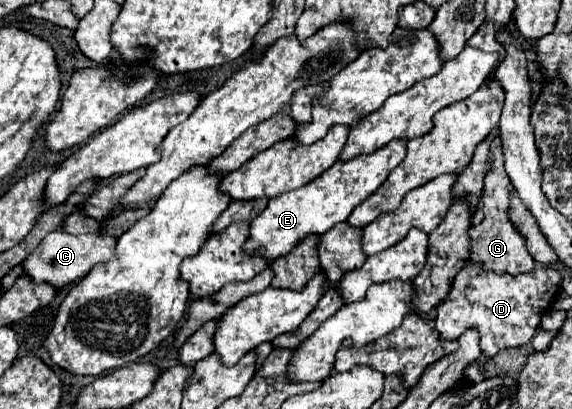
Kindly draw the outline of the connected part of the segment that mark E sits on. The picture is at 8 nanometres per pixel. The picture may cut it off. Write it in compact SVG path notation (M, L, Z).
M392 141L370 155L354 157L352 161L336 161L332 169L324 171L308 185L270 199L268 207L250 223L250 235L246 239L244 251L248 255L260 251L266 261L274 261L290 253L304 237L330 231L336 223L346 221L352 209L368 199L386 181L390 171L402 163L404 155L406 141Z

